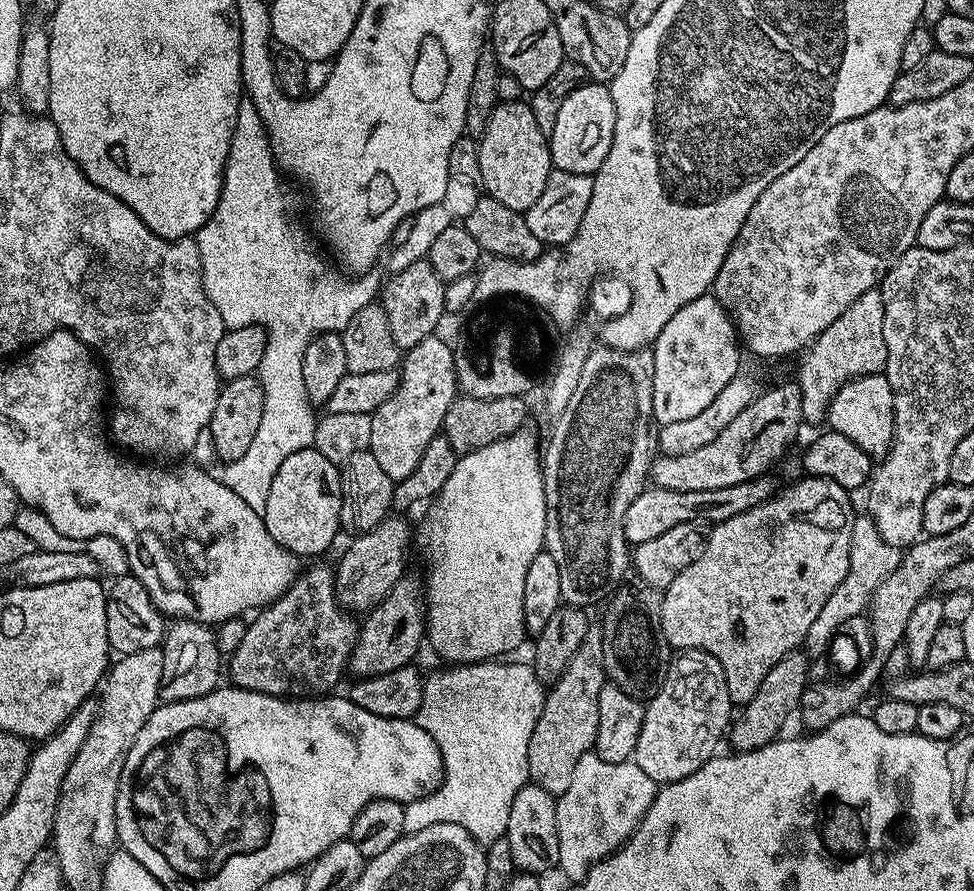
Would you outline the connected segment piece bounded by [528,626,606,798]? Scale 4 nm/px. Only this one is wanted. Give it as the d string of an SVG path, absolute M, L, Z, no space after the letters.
M592 626L574 658L570 658L568 668L547 689L538 726L534 726L534 734L530 734L528 779L551 796L559 798L568 789L578 758L593 751L598 734L598 694L602 694L605 683L600 628Z

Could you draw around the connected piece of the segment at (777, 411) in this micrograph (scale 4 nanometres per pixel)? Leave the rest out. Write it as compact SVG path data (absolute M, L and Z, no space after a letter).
M797 381L784 382L774 388L759 393L750 406L742 410L734 421L718 434L714 441L691 454L677 456L657 455L652 461L650 480L655 487L666 490L720 490L736 486L741 482L763 477L768 468L776 463L785 452L786 446L795 440L800 428L802 429L804 415L802 414L801 388Z

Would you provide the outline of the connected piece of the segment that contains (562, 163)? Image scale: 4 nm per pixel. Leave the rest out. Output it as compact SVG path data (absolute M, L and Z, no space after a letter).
M589 82L575 88L562 102L558 118L554 121L554 130L548 136L553 168L566 170L570 174L595 174L602 162L606 162L606 154L610 154L615 121L614 98L607 83Z

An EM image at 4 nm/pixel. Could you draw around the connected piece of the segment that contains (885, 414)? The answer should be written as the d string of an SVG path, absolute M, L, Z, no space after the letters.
M875 372L846 382L830 402L826 424L831 431L850 438L854 446L862 446L868 456L887 456L894 438L894 390L890 390L887 375Z

